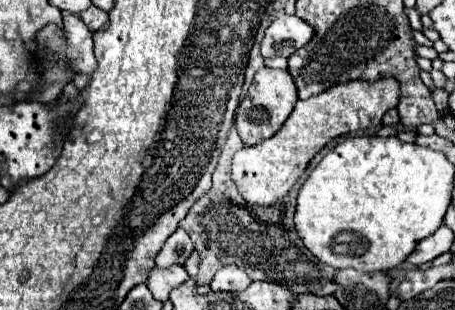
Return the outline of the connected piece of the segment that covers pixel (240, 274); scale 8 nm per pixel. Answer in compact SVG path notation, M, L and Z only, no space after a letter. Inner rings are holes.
M222 266L210 284L214 292L216 290L246 290L246 286L248 286L248 276L238 266Z

